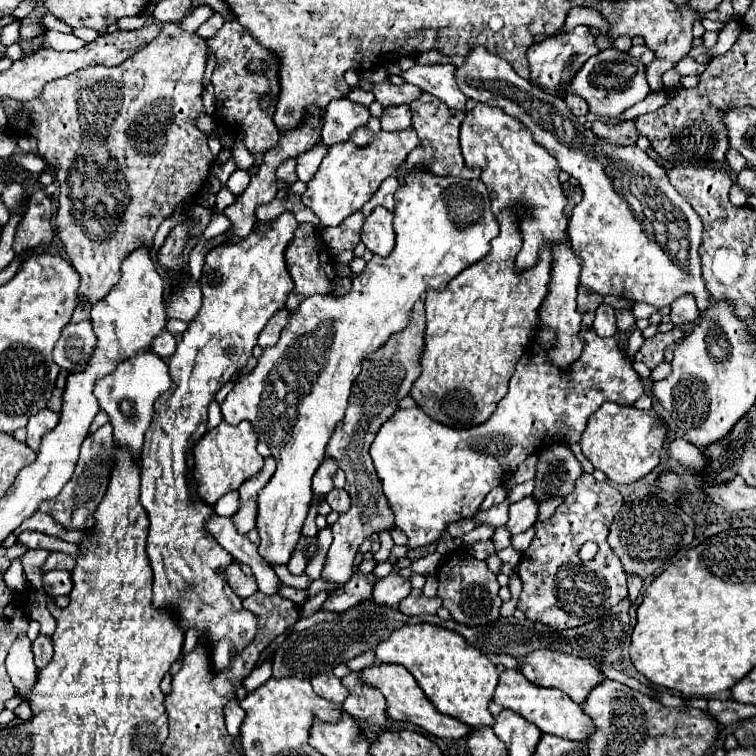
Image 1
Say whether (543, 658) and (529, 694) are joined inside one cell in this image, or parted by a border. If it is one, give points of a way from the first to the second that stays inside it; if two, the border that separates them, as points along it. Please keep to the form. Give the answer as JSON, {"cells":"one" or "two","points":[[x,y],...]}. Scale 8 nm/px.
{"cells":"two","points":[[517,669],[534,685],[559,689],[566,693],[572,701],[582,706]]}

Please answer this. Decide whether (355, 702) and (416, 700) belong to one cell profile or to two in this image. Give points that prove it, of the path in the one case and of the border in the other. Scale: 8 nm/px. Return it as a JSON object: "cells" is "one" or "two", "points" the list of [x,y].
{"cells":"two","points":[[382,693],[384,699],[386,700],[386,713],[391,721]]}

